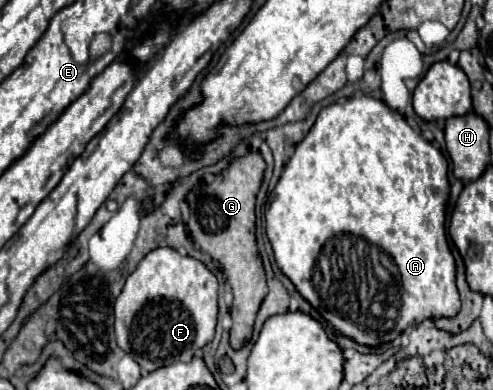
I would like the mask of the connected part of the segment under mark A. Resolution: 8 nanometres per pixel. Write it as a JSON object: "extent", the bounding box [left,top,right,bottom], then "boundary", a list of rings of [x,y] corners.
{"extent":[266,96,460,346],"boundary":[[[354,96],[342,104],[330,104],[322,108],[316,124],[308,136],[296,146],[290,162],[284,166],[282,178],[274,188],[274,198],[266,210],[266,234],[274,250],[274,258],[284,276],[292,280],[296,290],[312,304],[312,308],[334,328],[336,334],[352,338],[362,346],[382,346],[398,338],[406,328],[416,326],[424,320],[434,318],[454,318],[460,312],[460,298],[456,290],[456,260],[450,252],[446,238],[446,202],[450,196],[448,184],[448,162],[430,142],[414,132],[410,124],[394,110],[390,110],[382,100],[374,96]]]}

